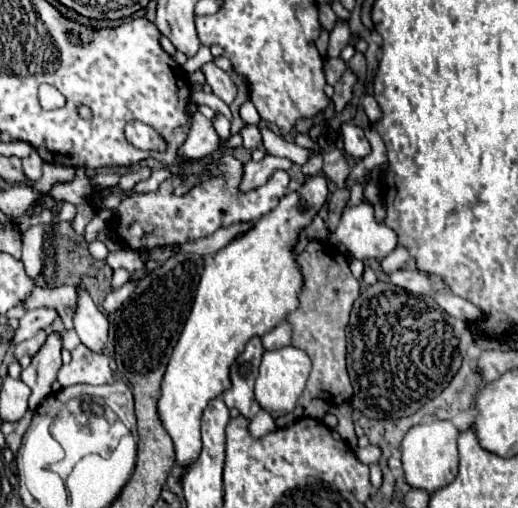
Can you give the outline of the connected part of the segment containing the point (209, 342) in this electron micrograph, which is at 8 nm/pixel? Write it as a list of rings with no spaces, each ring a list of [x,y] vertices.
[[[322,175],[308,177],[300,191],[286,193],[274,211],[270,211],[268,215],[262,215],[248,233],[240,235],[230,245],[220,249],[214,255],[214,261],[204,267],[198,289],[196,289],[192,311],[190,311],[190,315],[184,323],[184,329],[180,333],[180,339],[170,355],[170,361],[168,361],[164,379],[162,379],[162,387],[160,387],[160,399],[158,399],[158,417],[174,443],[178,483],[182,483],[182,477],[186,475],[188,467],[194,465],[200,457],[202,411],[206,409],[206,405],[212,399],[220,397],[226,389],[230,389],[230,375],[228,375],[230,365],[244,351],[244,345],[252,337],[272,331],[272,327],[276,327],[280,321],[284,321],[286,315],[298,307],[302,275],[300,275],[300,267],[292,253],[292,243],[296,243],[296,235],[298,235],[300,227],[304,227],[304,223],[308,223],[308,219],[312,219],[318,213],[318,209],[326,203],[326,197],[328,197],[326,179]]]

